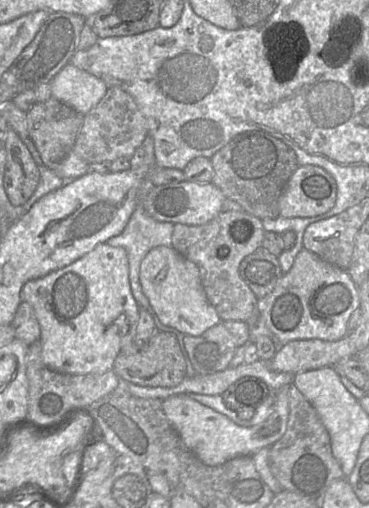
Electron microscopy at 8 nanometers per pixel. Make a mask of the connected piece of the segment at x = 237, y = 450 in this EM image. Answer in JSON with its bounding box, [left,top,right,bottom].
[162,385,289,466]

